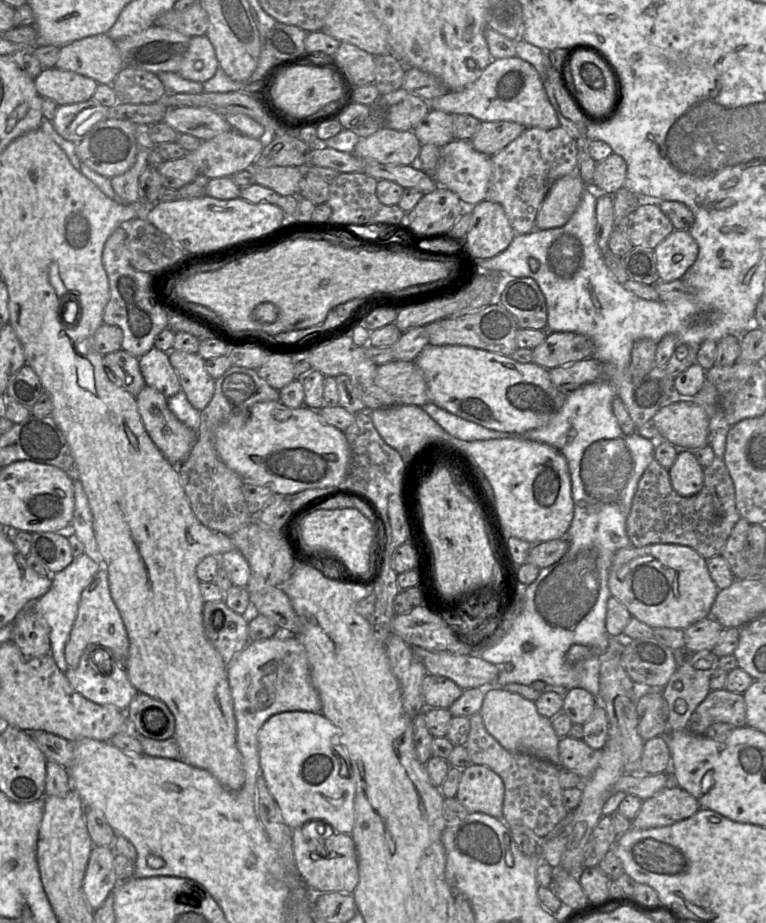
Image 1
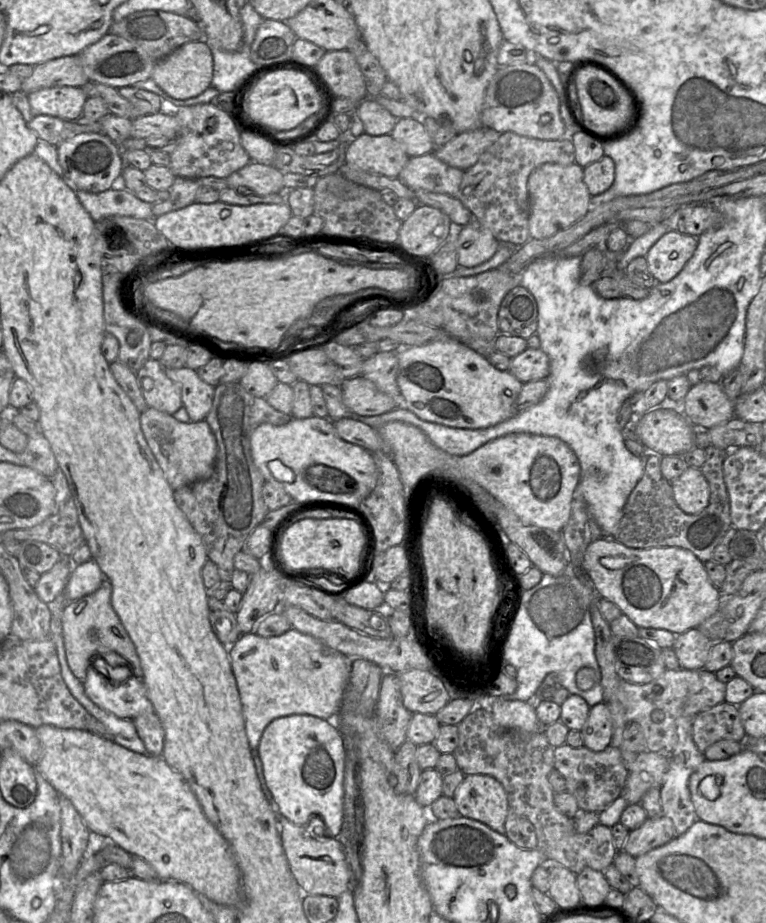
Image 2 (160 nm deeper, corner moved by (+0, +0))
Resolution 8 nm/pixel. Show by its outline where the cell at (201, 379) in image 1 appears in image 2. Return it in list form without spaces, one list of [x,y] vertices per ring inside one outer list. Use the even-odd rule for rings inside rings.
[[[186,366],[165,369],[166,375],[181,383],[182,404],[192,421],[205,420],[215,394],[215,387],[202,380],[197,371]]]

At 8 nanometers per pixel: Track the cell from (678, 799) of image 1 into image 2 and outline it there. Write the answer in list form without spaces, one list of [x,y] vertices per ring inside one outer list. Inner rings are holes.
[[[665,815],[658,818],[647,818],[640,827],[629,832],[622,850],[618,851],[638,857],[665,845],[674,837],[675,829],[670,818]]]

